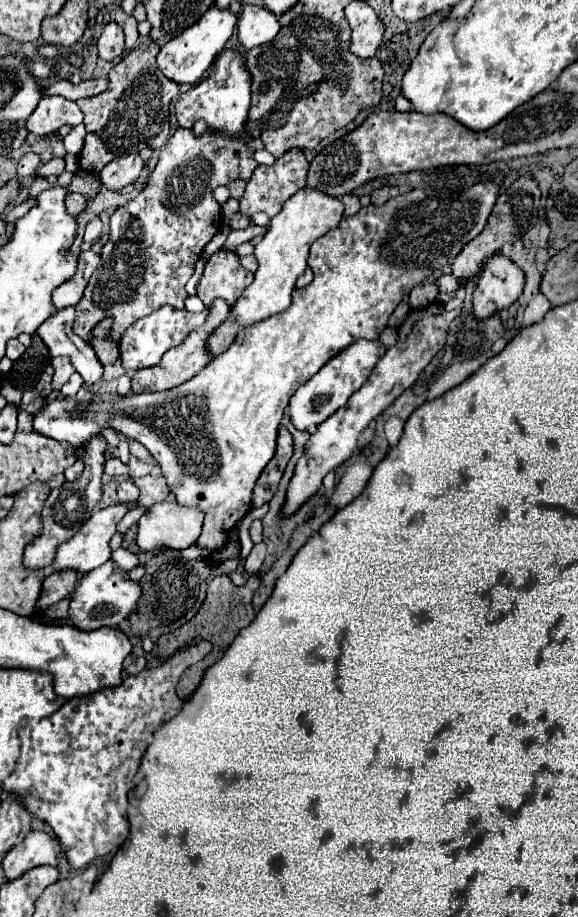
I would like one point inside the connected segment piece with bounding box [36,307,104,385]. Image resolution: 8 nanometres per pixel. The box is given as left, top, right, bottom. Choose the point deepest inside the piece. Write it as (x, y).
(56, 332)

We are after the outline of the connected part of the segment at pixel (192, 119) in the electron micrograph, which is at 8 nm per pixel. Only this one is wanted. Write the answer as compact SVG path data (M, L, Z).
M222 51L216 57L214 69L208 79L198 83L194 89L180 95L176 103L176 117L180 127L190 129L198 119L204 119L210 131L230 135L238 139L244 135L244 123L250 109L250 75L244 71L244 61L238 51Z

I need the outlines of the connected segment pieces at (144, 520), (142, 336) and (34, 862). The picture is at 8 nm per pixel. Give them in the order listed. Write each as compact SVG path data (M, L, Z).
M162 501L146 509L138 521L136 545L142 551L162 551L162 549L186 549L196 543L202 529L202 513L192 507L182 507L176 501Z
M164 305L160 307L158 311L138 319L132 327L128 327L120 339L120 349L122 349L122 365L124 369L146 369L146 367L152 367L156 363L160 363L162 355L180 345L194 329L198 329L200 325L206 323L210 315L210 309L204 309L202 313L190 313L186 309L176 309L176 307L170 307L170 305Z
M30 831L26 839L6 855L6 859L2 861L2 869L8 879L18 879L32 867L58 865L60 855L62 847L56 837L50 837L44 831Z

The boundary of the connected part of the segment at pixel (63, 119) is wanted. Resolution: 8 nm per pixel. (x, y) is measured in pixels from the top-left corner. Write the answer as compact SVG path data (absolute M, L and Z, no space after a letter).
M60 95L54 97L42 97L34 113L28 117L28 133L32 135L46 135L56 133L62 125L80 125L84 121L84 115L80 113L80 107Z

